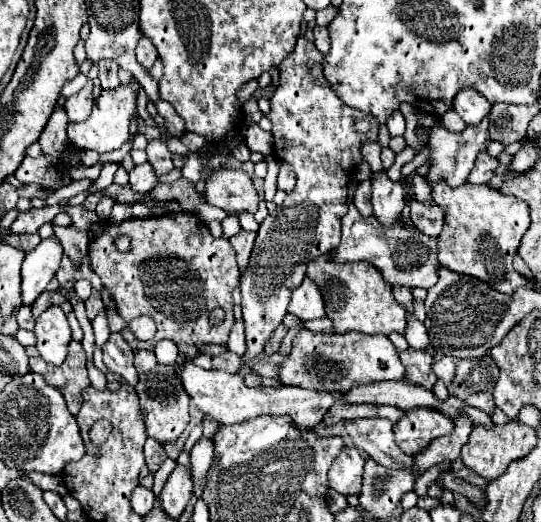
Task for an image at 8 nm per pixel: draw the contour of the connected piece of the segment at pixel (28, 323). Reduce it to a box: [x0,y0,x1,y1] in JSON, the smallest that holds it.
[17,306,35,330]

